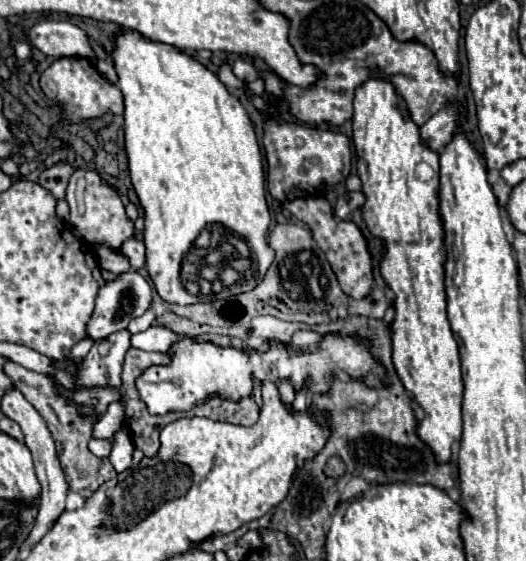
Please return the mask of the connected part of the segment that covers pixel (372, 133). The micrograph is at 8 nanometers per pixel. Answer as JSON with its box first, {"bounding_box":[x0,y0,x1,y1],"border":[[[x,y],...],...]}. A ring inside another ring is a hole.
{"bounding_box":[353,80,463,464],"border":[[[367,80],[361,88],[357,88],[355,92],[355,116],[353,116],[353,144],[355,144],[355,152],[357,152],[357,176],[361,178],[363,182],[363,188],[361,192],[365,194],[365,204],[361,208],[363,212],[363,222],[367,224],[367,230],[385,242],[385,250],[383,250],[383,256],[381,256],[381,276],[383,280],[387,282],[387,286],[395,292],[395,320],[391,324],[391,340],[393,340],[393,364],[395,364],[395,370],[403,382],[403,386],[413,394],[415,402],[423,408],[425,416],[421,420],[417,420],[417,436],[421,438],[421,442],[425,442],[433,456],[435,456],[435,462],[437,464],[447,464],[453,460],[453,452],[451,452],[451,446],[453,442],[461,436],[461,428],[463,428],[463,416],[461,416],[461,402],[463,402],[463,378],[461,378],[461,360],[459,360],[459,350],[457,350],[457,344],[455,344],[455,338],[453,338],[453,332],[451,332],[451,326],[449,326],[449,320],[447,320],[447,310],[445,310],[445,288],[443,288],[443,228],[439,224],[439,210],[437,210],[437,188],[439,188],[439,156],[435,152],[431,152],[429,148],[423,148],[421,146],[421,140],[419,140],[419,128],[417,124],[411,122],[411,118],[407,116],[407,108],[403,104],[403,100],[395,94],[395,88],[389,84],[389,82],[383,82],[383,80]],[[419,162],[427,162],[433,170],[435,170],[435,176],[431,180],[419,180],[415,178],[415,166]]]}

